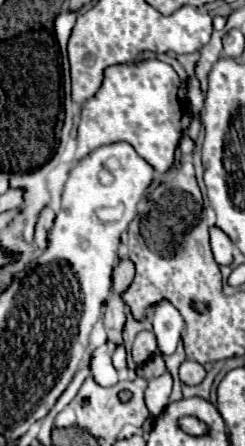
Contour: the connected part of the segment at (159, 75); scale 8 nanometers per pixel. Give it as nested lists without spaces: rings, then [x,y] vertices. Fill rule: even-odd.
[[[150,58],[108,66],[108,70],[104,70],[100,90],[82,106],[76,136],[76,160],[88,156],[100,146],[128,142],[156,172],[164,174],[174,164],[176,146],[188,130],[190,120],[186,86],[170,64]]]

